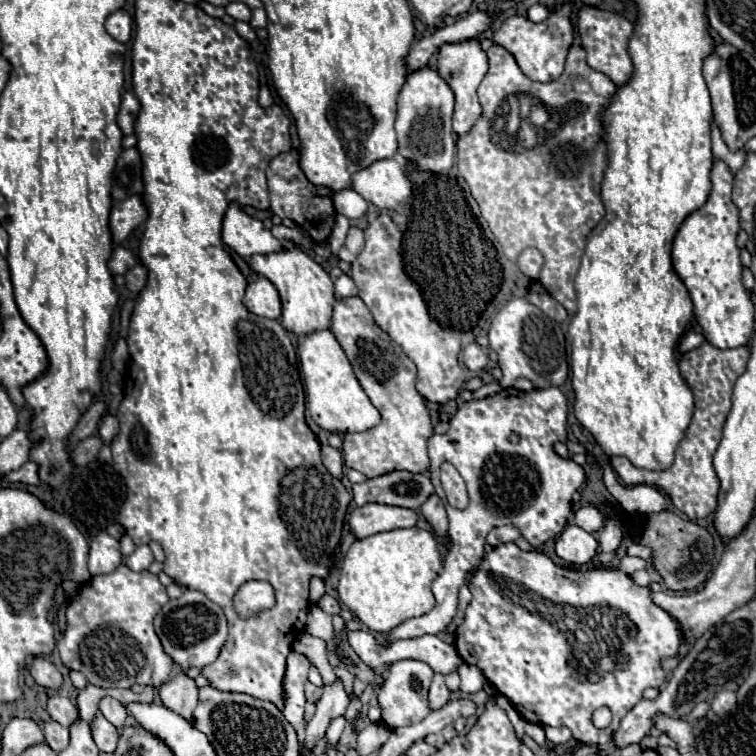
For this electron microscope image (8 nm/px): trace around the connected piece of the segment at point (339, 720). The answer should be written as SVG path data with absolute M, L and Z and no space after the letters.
M341 715L341 717L335 717L333 721L331 721L331 725L329 725L329 729L327 729L327 739L329 739L329 745L327 745L327 749L333 745L333 743L337 743L339 741L339 737L341 737L341 733L343 733L343 729L345 729L345 717Z

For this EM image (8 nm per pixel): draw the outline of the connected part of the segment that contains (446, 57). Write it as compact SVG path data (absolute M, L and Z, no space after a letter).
M463 41L463 43L447 43L439 49L437 57L437 71L439 75L449 83L449 87L455 93L455 113L453 113L453 131L457 135L469 133L477 117L481 115L481 105L477 101L477 87L487 75L487 55L481 51L479 41Z

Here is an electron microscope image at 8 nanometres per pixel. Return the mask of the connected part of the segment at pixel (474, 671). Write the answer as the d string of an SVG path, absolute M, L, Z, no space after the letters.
M463 663L463 665L457 669L457 673L459 673L459 677L461 677L461 691L465 691L465 693L475 693L475 691L483 689L485 677L483 677L481 669Z

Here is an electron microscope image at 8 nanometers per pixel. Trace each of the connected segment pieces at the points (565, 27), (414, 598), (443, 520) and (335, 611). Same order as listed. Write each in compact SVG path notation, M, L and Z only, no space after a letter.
M563 5L541 23L531 23L527 17L519 17L519 15L509 17L495 31L491 41L505 47L531 81L541 81L541 83L553 81L563 73L565 57L573 43L573 25L569 21L569 13L571 13L571 7Z
M393 529L355 539L342 559L338 598L371 631L389 633L403 621L433 609L435 597L431 593L431 583L441 567L439 543L427 529Z
M435 493L425 501L425 505L421 505L421 513L425 515L425 519L435 529L437 535L447 535L447 515L445 515L445 507L443 507L443 501Z
M323 595L323 599L321 599L317 605L319 605L325 613L329 613L329 615L339 615L339 613L341 613L339 601L333 599L333 597L329 597L329 595Z

